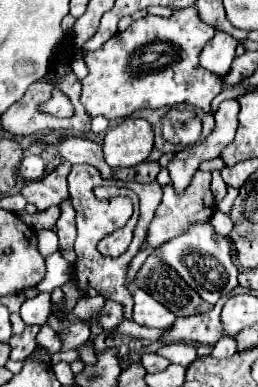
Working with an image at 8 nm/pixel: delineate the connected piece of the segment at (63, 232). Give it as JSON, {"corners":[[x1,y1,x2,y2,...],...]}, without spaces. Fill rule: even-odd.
{"corners":[[64,201,60,205,60,209,62,209,62,215,60,215,58,223,56,223,56,229,58,229,56,233,60,237,60,249,73,250,74,232,77,232,75,225,76,211,70,205,70,201]]}

